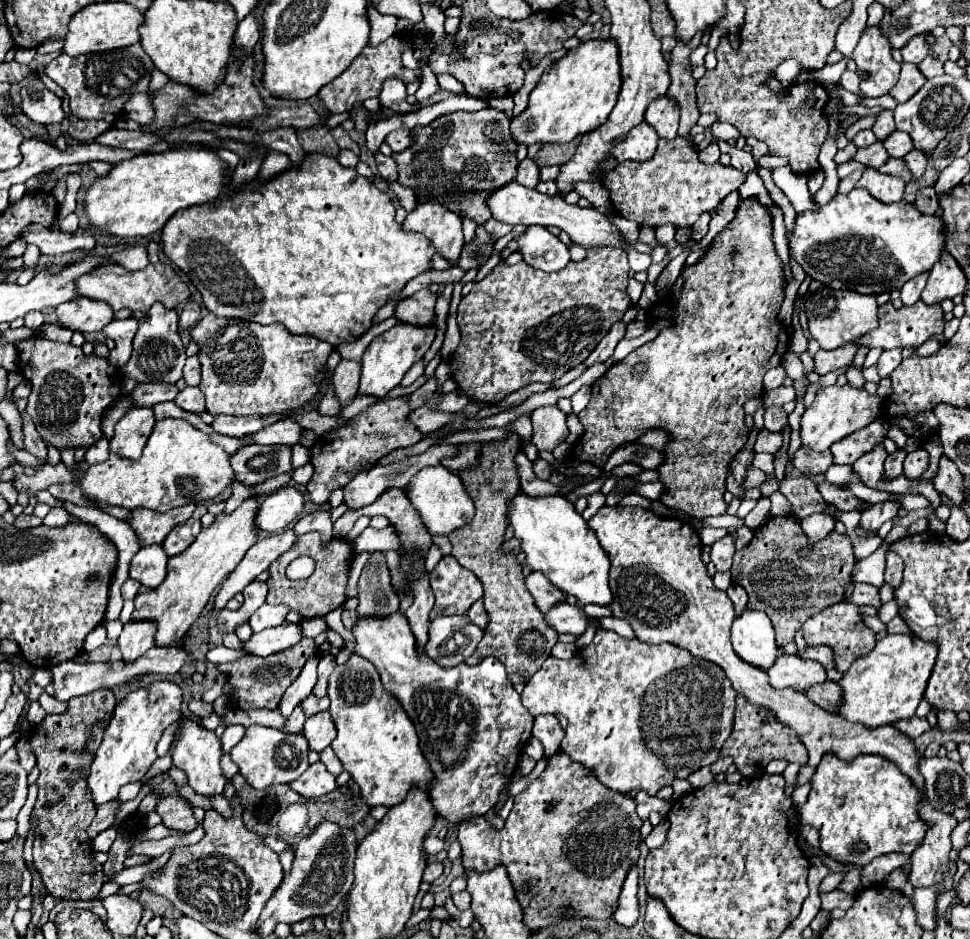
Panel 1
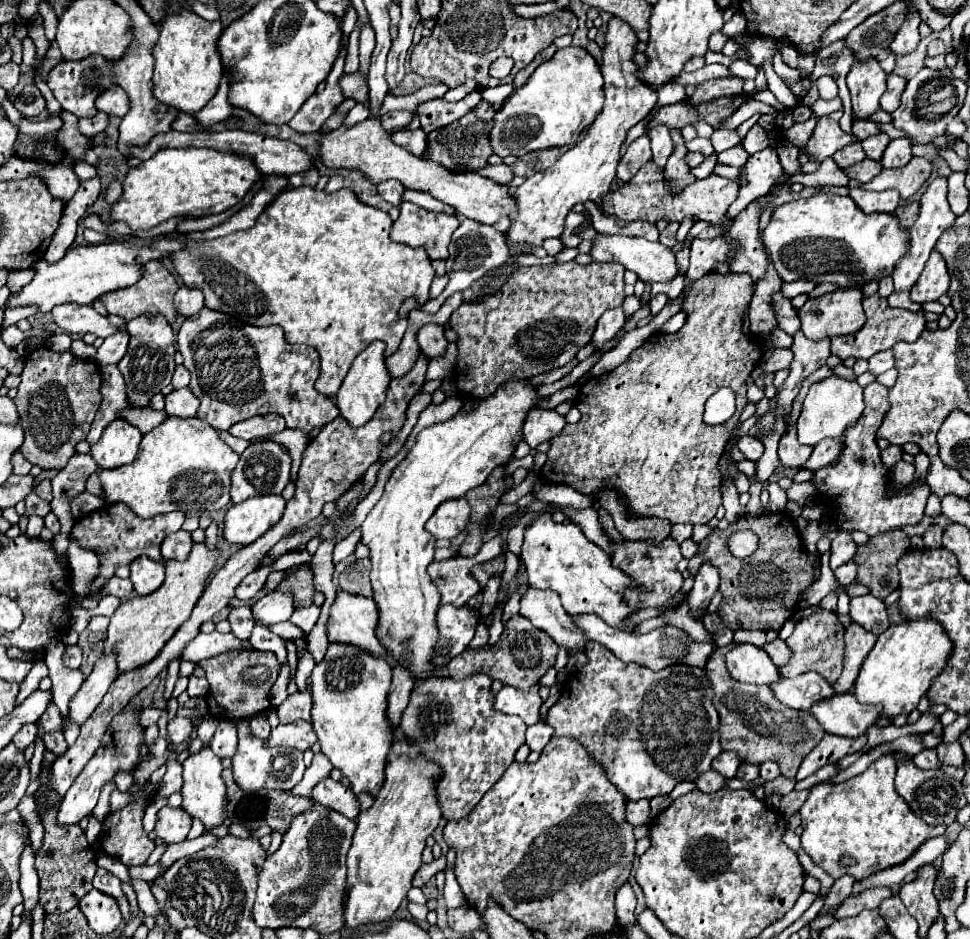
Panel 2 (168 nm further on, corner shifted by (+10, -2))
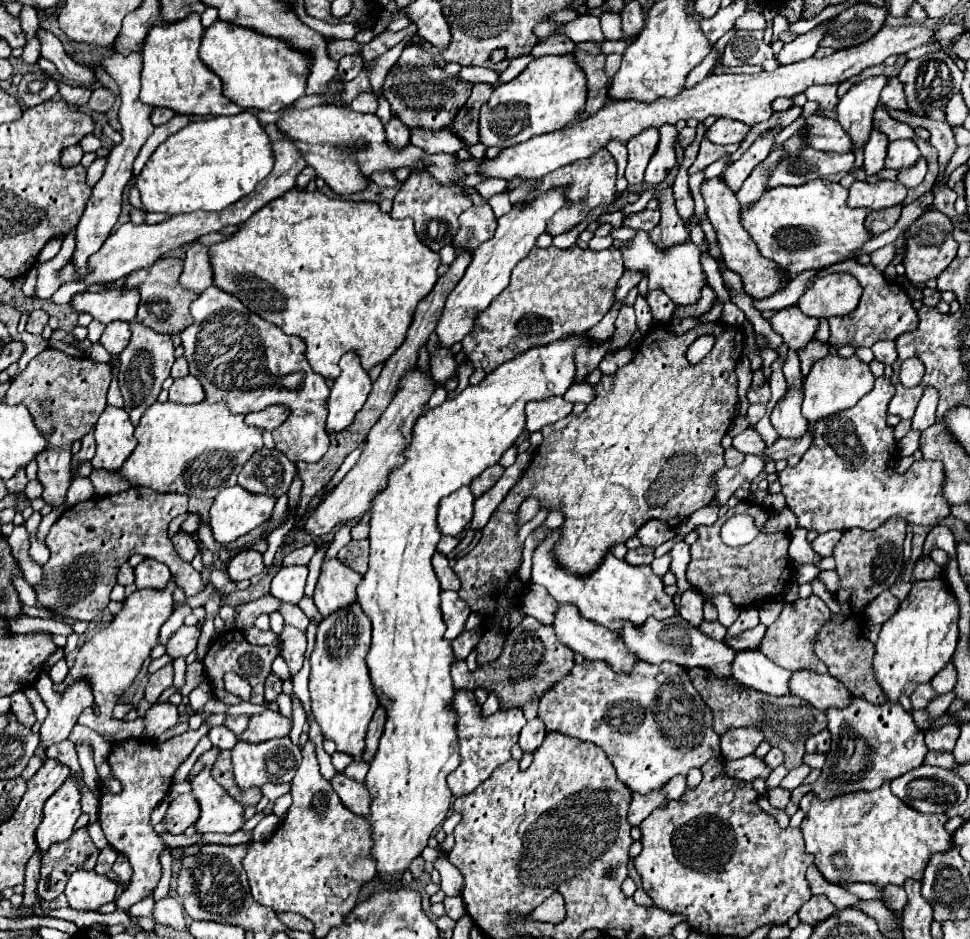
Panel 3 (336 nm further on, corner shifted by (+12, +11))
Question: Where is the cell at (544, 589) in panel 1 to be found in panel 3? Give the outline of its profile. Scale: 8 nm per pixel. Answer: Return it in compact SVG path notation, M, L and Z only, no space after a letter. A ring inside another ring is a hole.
M558 603L556 607L556 613L554 613L554 631L558 635L558 639L568 645L572 651L576 653L582 653L584 659L604 659L612 665L614 671L630 671L632 665L636 663L636 655L630 653L624 643L620 641L620 637L616 633L612 633L610 629L604 629L602 625L596 625L594 621L584 621L584 617L580 617L580 611L576 609L576 605L564 605L564 603Z

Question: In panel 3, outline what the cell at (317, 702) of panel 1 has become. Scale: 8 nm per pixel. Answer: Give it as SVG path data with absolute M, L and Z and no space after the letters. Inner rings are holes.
M214 713L208 717L208 723L202 723L198 731L186 731L178 737L168 739L162 745L154 745L148 739L126 739L120 743L114 743L114 749L108 757L108 763L112 767L114 777L122 783L122 791L118 795L112 793L102 793L100 795L100 811L98 811L98 821L102 825L104 837L108 839L110 847L116 849L118 853L126 855L134 875L130 887L116 899L118 909L126 911L130 905L154 895L154 889L162 877L162 865L160 865L160 853L166 849L158 837L158 833L150 827L150 813L152 809L164 799L166 791L170 789L172 775L178 769L178 765L194 751L198 741L208 735L210 727L224 725L228 713Z

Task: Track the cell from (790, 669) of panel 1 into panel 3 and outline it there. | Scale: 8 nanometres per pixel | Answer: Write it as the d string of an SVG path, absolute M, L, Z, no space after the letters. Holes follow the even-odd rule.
M802 669L802 671L792 673L792 681L788 681L788 687L790 687L790 693L792 693L792 695L802 697L802 699L808 701L810 705L816 705L820 711L826 711L828 707L844 707L844 705L848 705L848 701L850 701L850 691L848 691L838 679L834 679L832 675L812 673L812 671L808 671L808 669Z

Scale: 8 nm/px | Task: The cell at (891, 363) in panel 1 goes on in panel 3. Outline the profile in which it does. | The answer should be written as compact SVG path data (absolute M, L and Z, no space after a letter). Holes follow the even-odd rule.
M878 341L876 345L872 345L872 353L874 353L874 359L884 365L892 365L896 361L894 341Z

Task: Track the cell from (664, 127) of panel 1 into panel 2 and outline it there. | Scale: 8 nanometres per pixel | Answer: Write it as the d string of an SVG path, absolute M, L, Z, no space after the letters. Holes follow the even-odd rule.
M658 126L658 130L650 130L648 136L652 140L652 154L654 154L656 166L664 168L666 160L674 152L674 142L672 142L670 130L666 130L666 126Z

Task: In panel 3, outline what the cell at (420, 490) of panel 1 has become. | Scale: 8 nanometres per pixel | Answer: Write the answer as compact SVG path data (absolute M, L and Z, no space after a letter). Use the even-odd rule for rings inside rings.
M462 487L456 493L444 497L438 505L438 529L442 535L458 537L462 527L472 519L474 495L470 487Z

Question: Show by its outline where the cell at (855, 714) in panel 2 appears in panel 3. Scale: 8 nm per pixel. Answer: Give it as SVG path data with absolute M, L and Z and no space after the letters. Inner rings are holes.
M852 697L844 709L826 709L826 717L832 733L832 747L826 753L826 765L816 783L800 785L792 791L792 803L796 805L808 791L828 799L858 789L878 789L884 781L892 781L894 777L922 765L924 755L928 753L924 731L916 729L912 715L904 711L900 703L872 705L870 701Z

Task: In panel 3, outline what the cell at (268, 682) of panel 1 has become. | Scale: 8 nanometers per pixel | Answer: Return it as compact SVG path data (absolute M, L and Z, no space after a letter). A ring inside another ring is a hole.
M232 629L232 631L226 631L222 635L218 635L208 653L206 653L206 675L212 683L212 691L214 695L226 703L226 705L236 705L236 695L228 693L224 689L224 683L222 683L222 677L226 671L234 671L238 673L240 677L244 677L250 685L252 685L252 699L250 703L262 703L264 701L264 681L268 677L268 673L272 671L272 661L276 659L278 655L278 649L272 647L272 645L266 645L266 647L260 647L260 645L250 645L246 639L244 639L244 633L240 629Z

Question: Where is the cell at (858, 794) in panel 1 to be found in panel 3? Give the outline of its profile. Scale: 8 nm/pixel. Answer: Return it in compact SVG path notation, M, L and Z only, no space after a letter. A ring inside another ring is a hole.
M888 785L872 793L856 791L832 799L820 799L806 793L800 801L806 813L800 829L806 841L806 853L814 855L814 863L830 883L868 881L868 883L898 883L908 877L922 879L930 855L952 847L950 833L944 829L948 817L924 815L900 801Z

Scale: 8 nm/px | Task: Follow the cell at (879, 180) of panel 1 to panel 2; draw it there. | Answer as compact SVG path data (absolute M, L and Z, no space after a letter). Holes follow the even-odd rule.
M850 188L850 194L848 196L856 202L856 206L864 214L872 214L872 212L892 214L898 208L898 202L900 202L898 190L870 192L870 190L864 190L864 188Z

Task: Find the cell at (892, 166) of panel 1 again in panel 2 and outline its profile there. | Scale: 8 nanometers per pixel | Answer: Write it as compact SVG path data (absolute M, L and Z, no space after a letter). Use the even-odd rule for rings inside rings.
M864 158L862 162L856 162L856 164L848 166L848 168L844 168L846 176L852 178L852 180L858 180L860 184L870 182L880 170L882 170L880 162L874 162L874 160L870 160L870 158Z

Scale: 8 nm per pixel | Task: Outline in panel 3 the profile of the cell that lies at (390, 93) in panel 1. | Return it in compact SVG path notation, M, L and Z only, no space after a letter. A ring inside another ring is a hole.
M392 117L392 119L386 123L386 137L388 137L388 141L390 141L394 147L404 147L404 145L408 145L408 141L410 141L410 129L408 129L408 125L404 125L400 119Z

